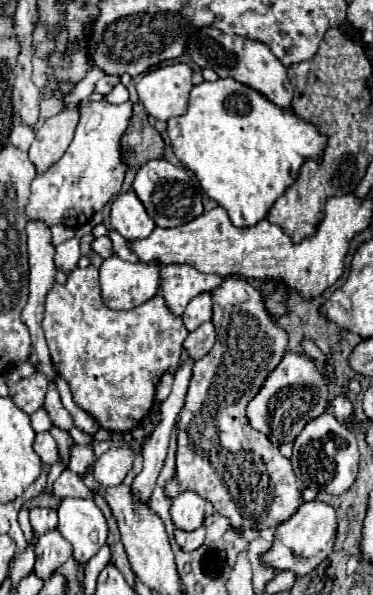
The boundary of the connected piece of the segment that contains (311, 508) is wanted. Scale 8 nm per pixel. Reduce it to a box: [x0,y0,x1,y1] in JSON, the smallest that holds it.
[261,501,337,577]

